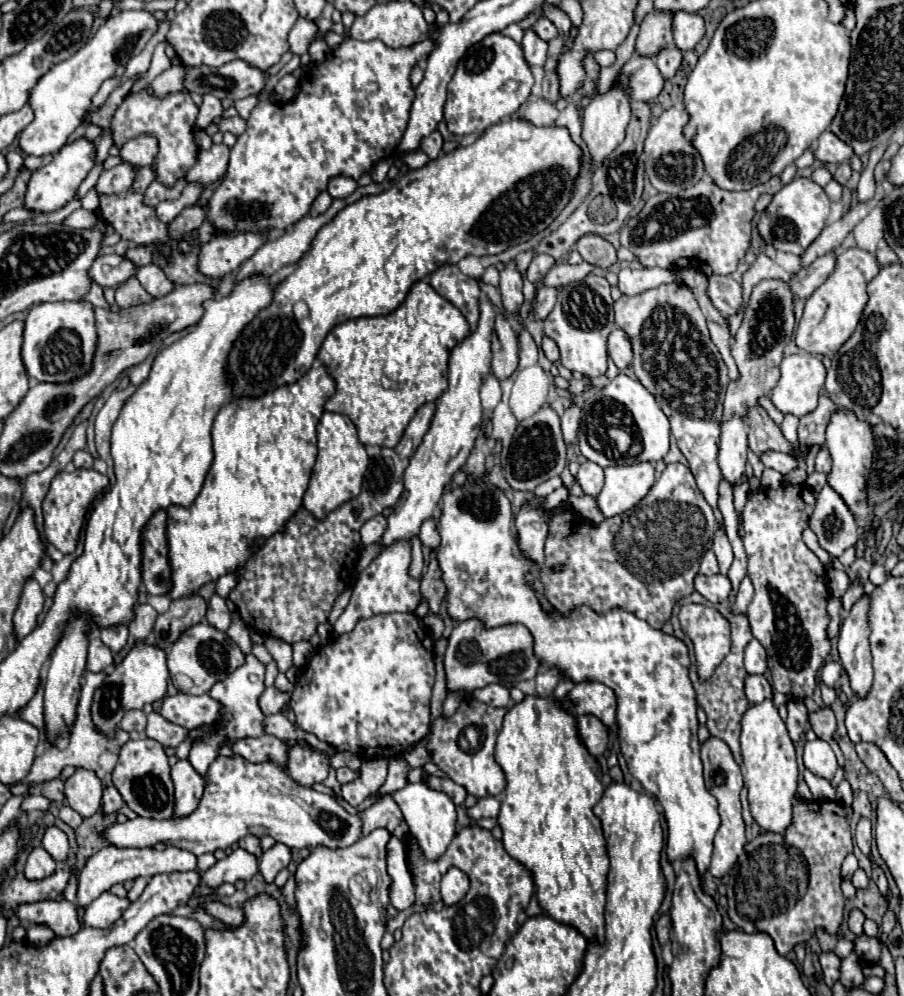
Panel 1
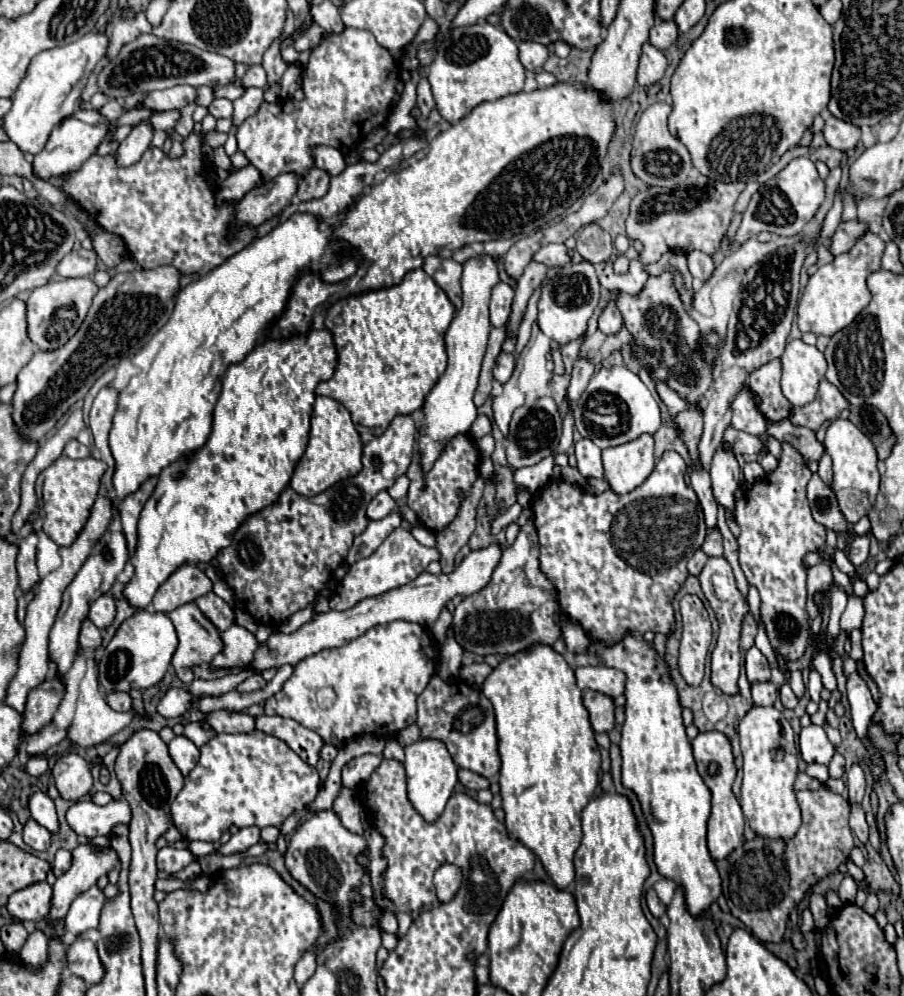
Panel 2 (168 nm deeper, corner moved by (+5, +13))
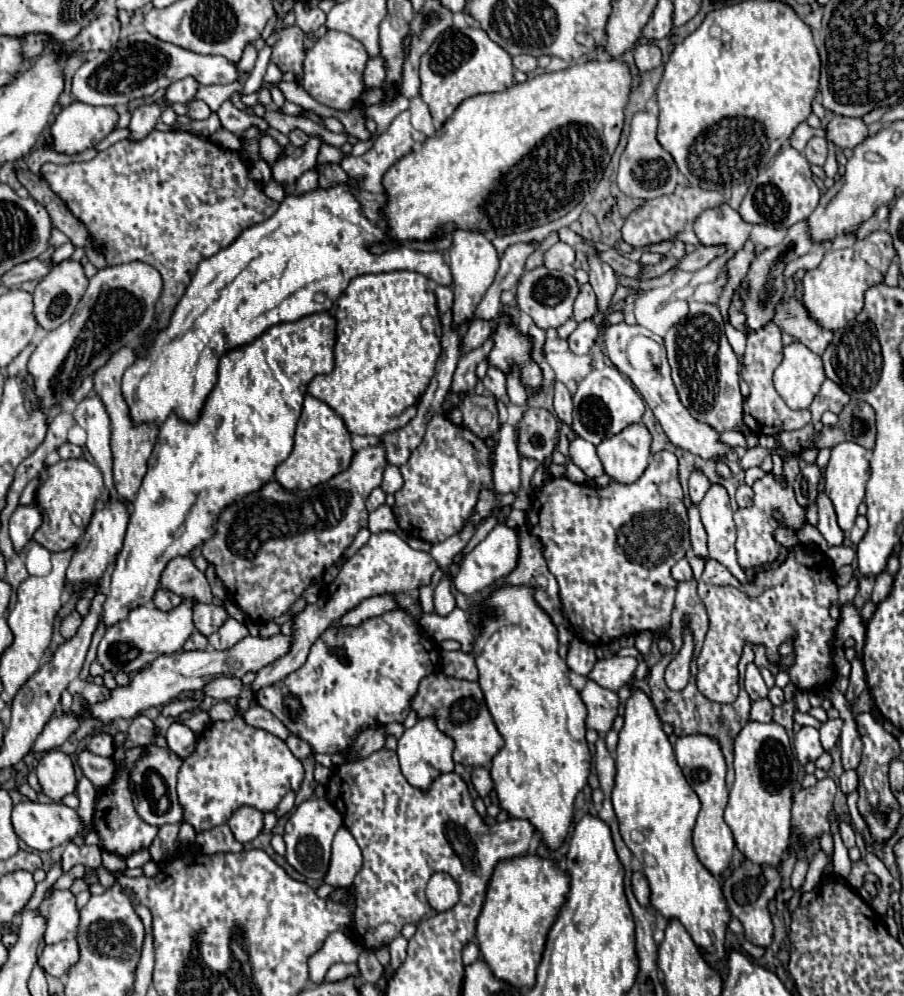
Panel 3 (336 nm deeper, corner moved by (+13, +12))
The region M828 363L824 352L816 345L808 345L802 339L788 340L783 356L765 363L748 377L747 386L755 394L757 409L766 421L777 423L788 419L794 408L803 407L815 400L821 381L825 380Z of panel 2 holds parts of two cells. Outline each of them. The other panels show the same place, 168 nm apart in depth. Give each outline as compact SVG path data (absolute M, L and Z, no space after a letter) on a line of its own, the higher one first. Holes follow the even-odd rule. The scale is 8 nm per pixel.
M801 338L792 339L788 340L780 361L780 386L791 405L799 408L815 400L828 369L824 352L819 351L816 345L808 345Z
M780 358L763 364L748 377L747 386L751 393L757 397L757 409L770 423L788 419L794 410L791 402L783 395L780 386L781 377Z

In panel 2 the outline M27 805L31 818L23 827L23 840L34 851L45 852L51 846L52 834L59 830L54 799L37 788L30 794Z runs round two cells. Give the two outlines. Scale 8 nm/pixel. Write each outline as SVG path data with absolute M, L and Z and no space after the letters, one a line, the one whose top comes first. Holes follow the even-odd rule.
M37 788L30 794L27 805L31 812L31 818L35 819L36 823L46 827L51 834L54 834L59 830L56 805L54 799L49 797L49 794L44 793Z
M30 818L23 827L23 840L34 851L45 852L51 846L52 834L50 831Z

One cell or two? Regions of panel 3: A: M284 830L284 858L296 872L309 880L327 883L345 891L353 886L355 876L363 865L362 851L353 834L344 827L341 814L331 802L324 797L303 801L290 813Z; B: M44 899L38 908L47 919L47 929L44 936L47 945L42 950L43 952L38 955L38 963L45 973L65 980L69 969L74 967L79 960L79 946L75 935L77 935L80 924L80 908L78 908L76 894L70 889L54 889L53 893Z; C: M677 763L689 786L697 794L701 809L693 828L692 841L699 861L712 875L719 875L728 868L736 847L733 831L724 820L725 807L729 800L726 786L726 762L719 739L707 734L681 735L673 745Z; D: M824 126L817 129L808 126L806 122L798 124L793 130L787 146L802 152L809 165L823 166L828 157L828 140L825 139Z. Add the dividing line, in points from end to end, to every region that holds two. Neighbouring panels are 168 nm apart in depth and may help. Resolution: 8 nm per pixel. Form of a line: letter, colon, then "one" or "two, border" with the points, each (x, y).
A: two, border (343, 827), (333, 836), (330, 862), (324, 882)
B: two, border (74, 936), (72, 935), (47, 945)
C: one
D: two, border (823, 137), (814, 136), (805, 145), (802, 153)

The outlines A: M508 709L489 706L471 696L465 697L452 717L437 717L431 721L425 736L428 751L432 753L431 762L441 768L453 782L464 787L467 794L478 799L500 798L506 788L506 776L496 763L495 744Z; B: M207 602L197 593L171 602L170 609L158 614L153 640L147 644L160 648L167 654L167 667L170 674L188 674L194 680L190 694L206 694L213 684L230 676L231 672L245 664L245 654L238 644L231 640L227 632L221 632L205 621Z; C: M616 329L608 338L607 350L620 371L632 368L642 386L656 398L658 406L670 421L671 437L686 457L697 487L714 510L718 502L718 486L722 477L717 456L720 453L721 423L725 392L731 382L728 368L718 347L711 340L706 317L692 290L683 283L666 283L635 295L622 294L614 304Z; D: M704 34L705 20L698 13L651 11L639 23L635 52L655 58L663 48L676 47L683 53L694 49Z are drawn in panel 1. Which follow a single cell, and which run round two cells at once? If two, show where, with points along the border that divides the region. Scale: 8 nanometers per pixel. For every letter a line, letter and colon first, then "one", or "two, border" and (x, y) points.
A: one
B: two, border (204, 621), (200, 621), (186, 629), (172, 645), (168, 655)
C: two, border (616, 328), (621, 329), (629, 340), (632, 348), (631, 367)
D: two, border (673, 15), (671, 33), (675, 46)

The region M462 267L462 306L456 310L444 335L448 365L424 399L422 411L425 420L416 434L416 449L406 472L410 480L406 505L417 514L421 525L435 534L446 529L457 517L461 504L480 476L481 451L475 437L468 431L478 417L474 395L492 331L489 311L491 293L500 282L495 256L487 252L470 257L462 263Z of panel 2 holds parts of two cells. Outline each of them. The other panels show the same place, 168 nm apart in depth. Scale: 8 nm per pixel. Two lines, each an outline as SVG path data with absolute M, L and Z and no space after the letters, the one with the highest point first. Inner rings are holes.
M487 252L470 257L462 263L462 267L462 306L456 310L448 331L444 335L448 365L442 377L424 399L422 411L425 420L416 434L416 449L420 451L420 466L424 471L430 471L435 460L442 454L446 443L450 442L454 435L467 434L475 418L478 417L474 395L488 345L488 337L492 331L489 304L493 287L500 282L499 267L497 267L495 256Z
M457 434L450 442L446 443L442 454L435 460L430 471L424 471L420 466L420 451L414 450L411 464L407 469L407 478L410 480L406 497L406 505L409 506L419 519L421 525L429 531L446 529L448 525L457 517L461 504L468 497L471 488L475 484L481 466L481 451L477 447L475 437L467 434Z

